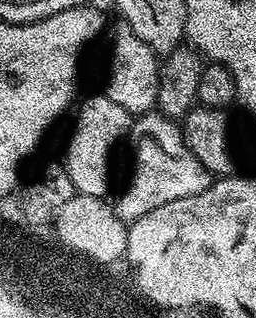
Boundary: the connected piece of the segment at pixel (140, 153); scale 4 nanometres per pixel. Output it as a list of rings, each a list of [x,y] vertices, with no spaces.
[[[150,110],[132,121],[127,136],[133,139],[133,173],[125,193],[115,200],[121,220],[138,220],[151,210],[159,210],[159,206],[167,206],[167,202],[175,202],[175,198],[191,198],[191,194],[203,194],[209,188],[211,173],[187,146],[182,125],[176,119]]]

